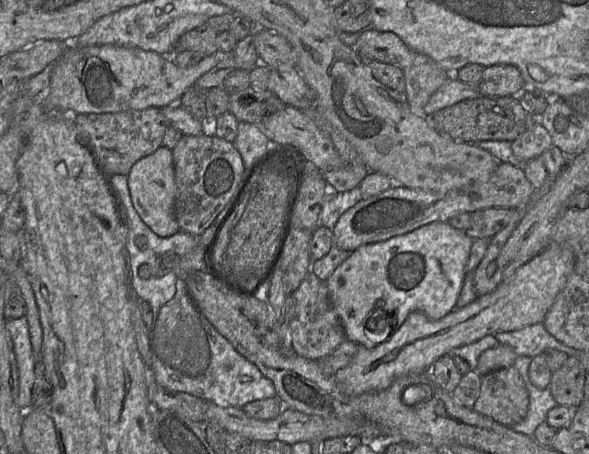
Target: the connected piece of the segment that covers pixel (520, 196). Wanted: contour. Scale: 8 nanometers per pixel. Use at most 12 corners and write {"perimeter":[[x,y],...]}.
{"perimeter":[[523,169],[444,194],[394,185],[332,229],[352,252],[460,213],[525,207]]}

